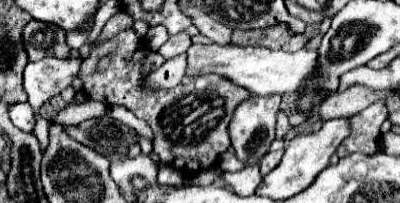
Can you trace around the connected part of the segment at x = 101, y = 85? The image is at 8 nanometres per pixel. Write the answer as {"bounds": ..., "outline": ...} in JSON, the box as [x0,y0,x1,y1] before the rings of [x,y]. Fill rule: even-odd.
{"bounds":[80,26,250,172],"outline":[[[130,26],[116,36],[92,46],[90,56],[82,62],[80,68],[82,90],[90,100],[102,102],[106,106],[124,106],[138,118],[146,120],[154,130],[154,154],[158,154],[168,164],[188,158],[188,172],[210,168],[218,162],[220,154],[230,148],[228,124],[232,120],[234,108],[246,100],[250,92],[214,74],[198,76],[188,84],[188,90],[184,84],[160,92],[142,88],[142,72],[152,72],[154,68],[160,68],[162,62],[164,58],[150,50]],[[104,56],[110,56],[110,64],[96,70],[96,62]]]}

